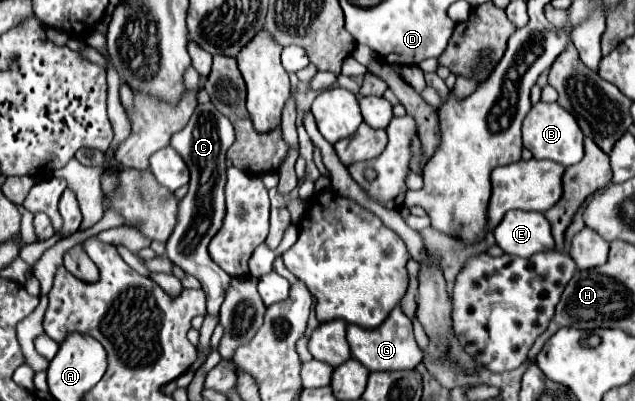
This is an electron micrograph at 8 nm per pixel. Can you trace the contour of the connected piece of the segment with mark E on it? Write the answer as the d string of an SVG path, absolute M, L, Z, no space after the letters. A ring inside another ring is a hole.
M509 211L493 229L497 245L515 257L531 257L539 251L555 249L551 225L543 213Z

